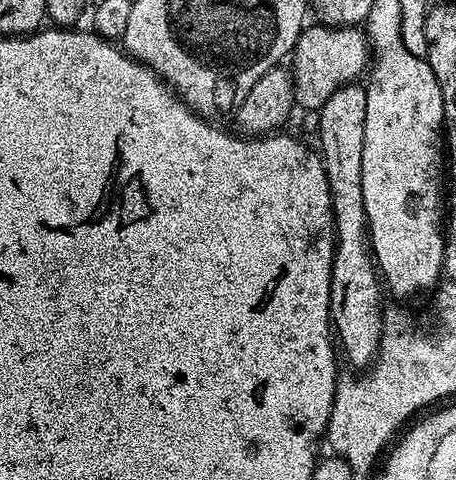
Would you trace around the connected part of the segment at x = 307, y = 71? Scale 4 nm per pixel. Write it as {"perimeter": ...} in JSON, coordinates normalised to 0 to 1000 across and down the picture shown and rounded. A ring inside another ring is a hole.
{"perimeter":[[[678,52],[636,113],[640,183],[649,190],[647,219],[697,233],[754,179],[770,179],[800,160],[811,138],[811,98],[796,60],[779,54]]]}

